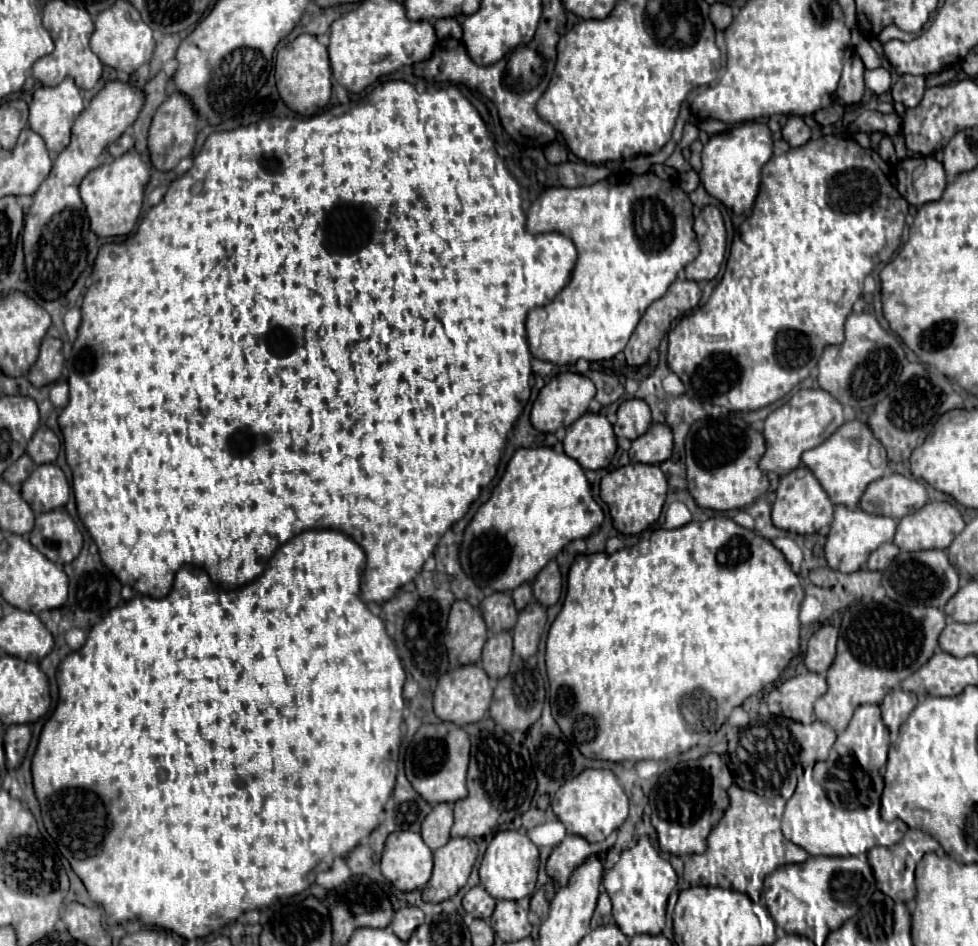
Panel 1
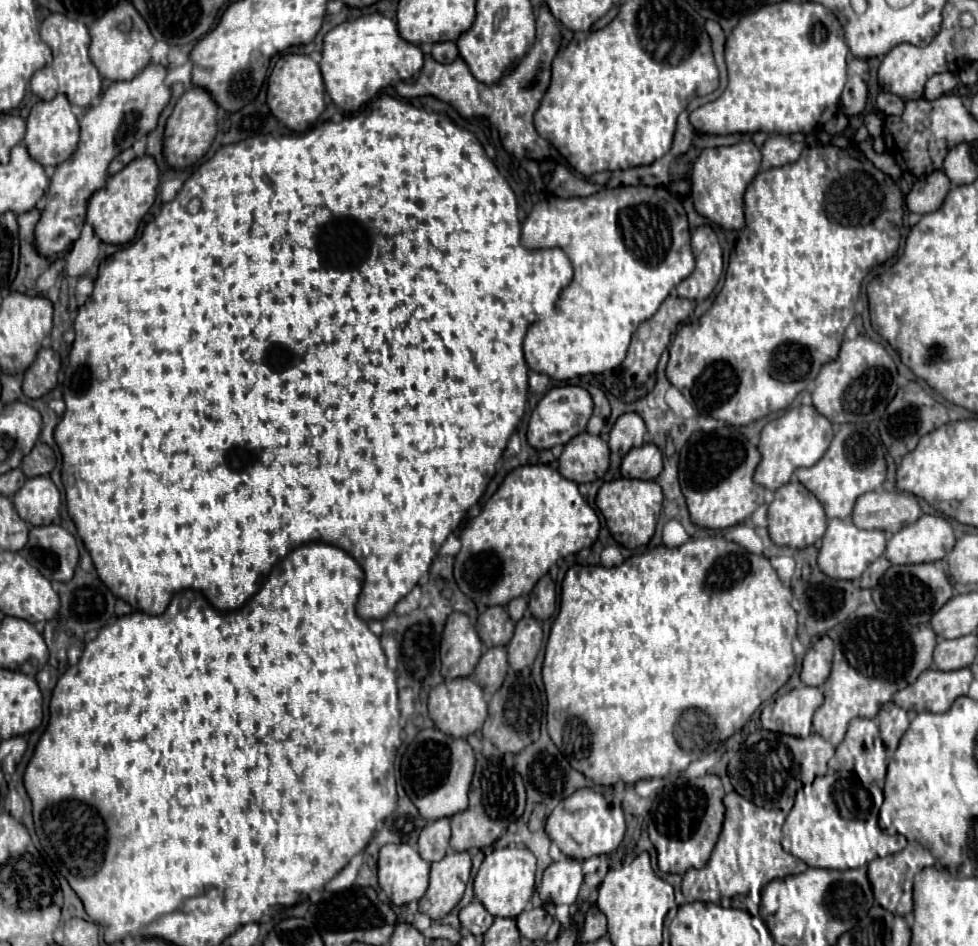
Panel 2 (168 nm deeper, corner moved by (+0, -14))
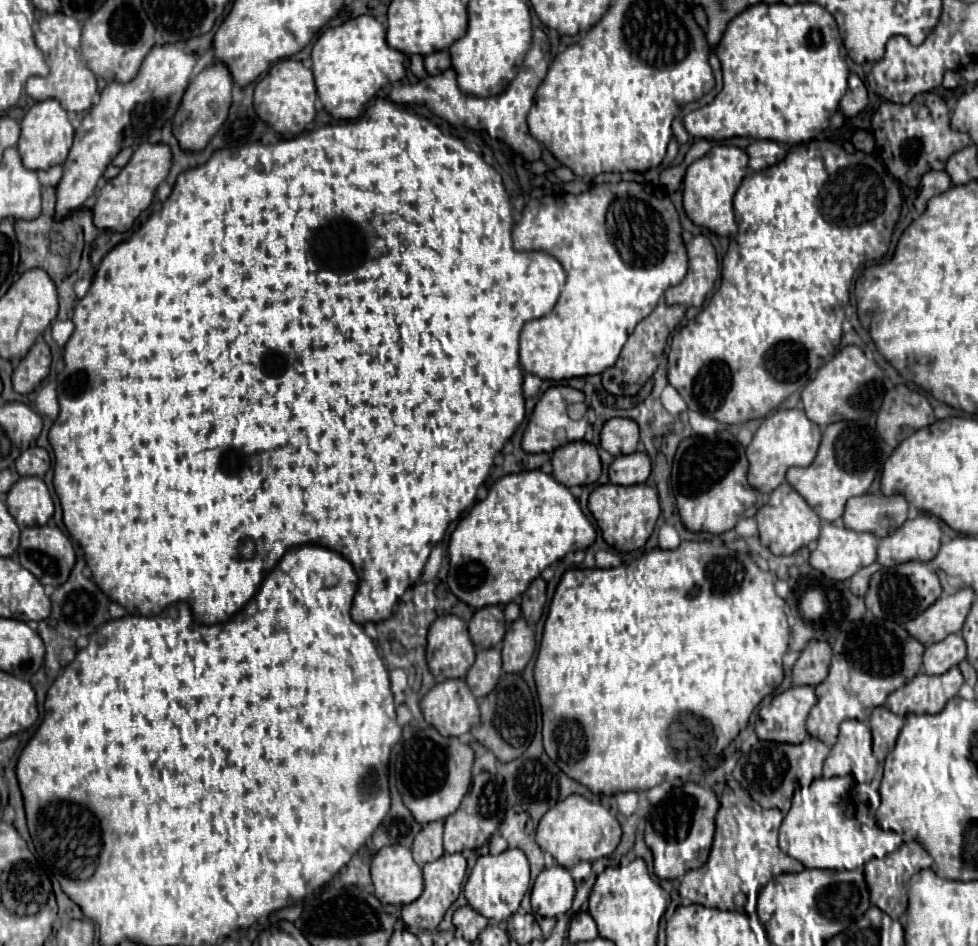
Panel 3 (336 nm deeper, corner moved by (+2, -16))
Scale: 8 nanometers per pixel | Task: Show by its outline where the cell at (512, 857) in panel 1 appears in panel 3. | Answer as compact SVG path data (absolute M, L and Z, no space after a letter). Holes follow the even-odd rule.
M511 850L493 856L479 856L477 864L473 866L467 882L465 882L465 898L473 910L483 914L485 918L493 918L497 922L507 920L511 914L519 910L519 904L529 888L529 862L523 850Z

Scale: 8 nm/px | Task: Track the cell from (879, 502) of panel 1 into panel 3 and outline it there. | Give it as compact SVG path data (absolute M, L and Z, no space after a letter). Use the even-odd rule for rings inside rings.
M863 494L845 504L843 524L855 532L871 532L877 538L889 536L907 520L907 502L901 494Z

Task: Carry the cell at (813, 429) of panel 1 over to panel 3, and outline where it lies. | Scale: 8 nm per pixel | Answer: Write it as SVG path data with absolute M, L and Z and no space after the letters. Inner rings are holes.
M795 408L777 410L775 414L767 416L745 450L749 460L749 472L747 472L749 486L753 486L763 494L771 494L781 482L785 482L787 468L811 464L819 448L819 440L821 440L821 428L811 420L807 420L803 410L795 410Z

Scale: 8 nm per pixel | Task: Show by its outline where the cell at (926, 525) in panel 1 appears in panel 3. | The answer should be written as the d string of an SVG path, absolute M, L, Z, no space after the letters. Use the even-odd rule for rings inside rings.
M921 514L915 520L907 520L897 532L891 536L885 536L879 540L877 546L877 562L885 568L891 568L895 564L903 564L903 560L919 560L919 562L929 562L935 558L935 552L939 550L941 544L941 528L935 518Z

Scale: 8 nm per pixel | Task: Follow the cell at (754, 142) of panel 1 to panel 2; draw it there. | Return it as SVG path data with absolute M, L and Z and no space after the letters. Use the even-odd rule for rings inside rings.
M739 142L735 146L705 148L693 166L691 198L697 212L727 230L741 230L745 226L743 194L761 168L761 150L753 142Z

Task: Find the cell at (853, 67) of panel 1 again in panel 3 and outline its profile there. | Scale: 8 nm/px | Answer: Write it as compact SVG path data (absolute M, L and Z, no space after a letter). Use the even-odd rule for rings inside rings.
M851 74L847 94L839 102L839 110L845 118L853 118L859 112L863 112L865 106L867 106L867 88L865 88L863 80L857 74Z

